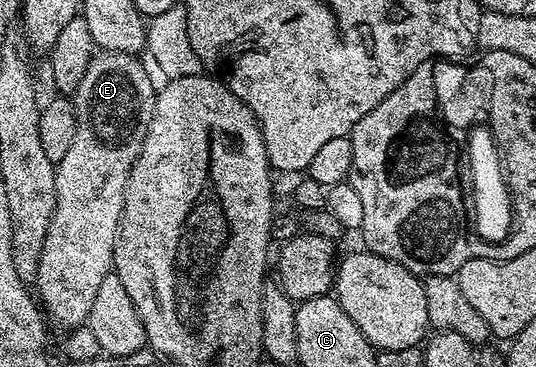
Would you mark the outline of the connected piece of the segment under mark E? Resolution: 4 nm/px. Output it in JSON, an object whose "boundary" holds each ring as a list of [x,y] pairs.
{"boundary":[[[110,50],[94,53],[93,59],[87,64],[83,80],[79,80],[79,88],[75,88],[71,95],[75,108],[75,136],[71,136],[71,148],[67,148],[63,160],[55,163],[55,212],[51,216],[51,228],[47,228],[47,240],[43,240],[43,256],[39,256],[39,272],[35,283],[36,297],[52,325],[53,322],[64,328],[86,325],[91,303],[99,293],[103,280],[112,271],[127,176],[131,176],[131,168],[143,148],[147,124],[151,124],[157,99],[155,85],[141,60],[135,54],[120,54]]]}

